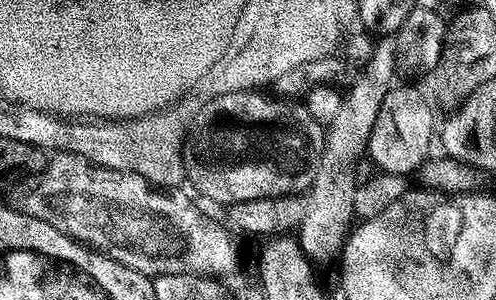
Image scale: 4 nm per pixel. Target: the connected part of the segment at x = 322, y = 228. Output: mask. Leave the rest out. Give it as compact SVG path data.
M380 39L375 42L373 57L368 65L365 65L357 79L352 85L352 90L344 93L344 102L342 103L342 111L334 119L334 123L326 126L324 135L324 154L322 155L322 163L318 163L318 175L314 175L314 183L311 189L307 190L308 210L306 211L306 219L302 219L298 230L298 240L305 254L312 258L313 262L328 261L337 256L344 246L344 242L348 235L346 229L350 219L353 220L354 214L354 195L358 184L356 178L356 164L363 158L368 151L368 140L370 139L370 131L374 131L374 119L378 119L378 107L382 107L382 99L386 99L388 90L393 88L394 80L392 76L398 68L398 56L395 40Z

